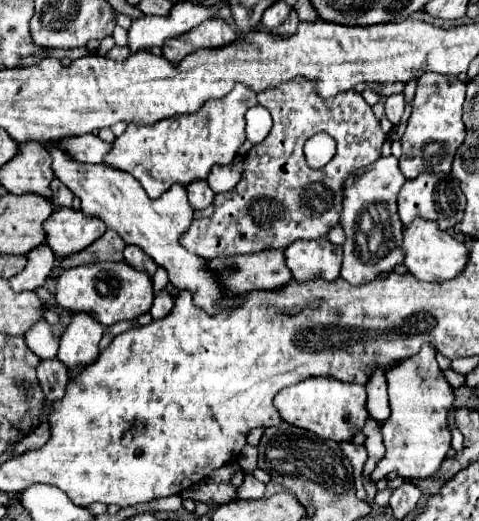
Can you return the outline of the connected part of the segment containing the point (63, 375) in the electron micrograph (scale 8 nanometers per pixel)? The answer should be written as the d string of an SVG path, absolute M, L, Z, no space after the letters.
M60 359L40 361L40 365L38 365L38 381L40 381L44 397L48 401L58 401L58 399L64 397L66 383L70 381L68 369Z

